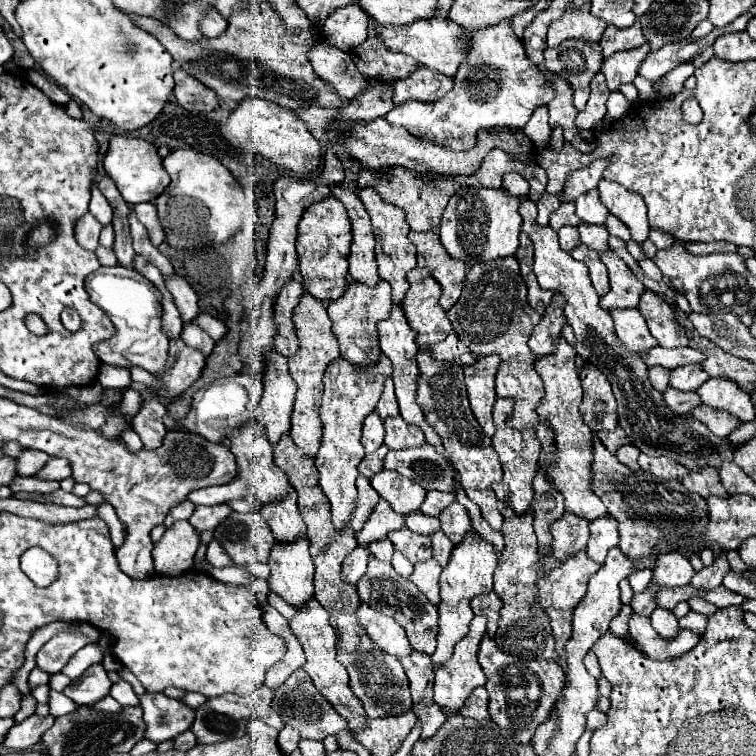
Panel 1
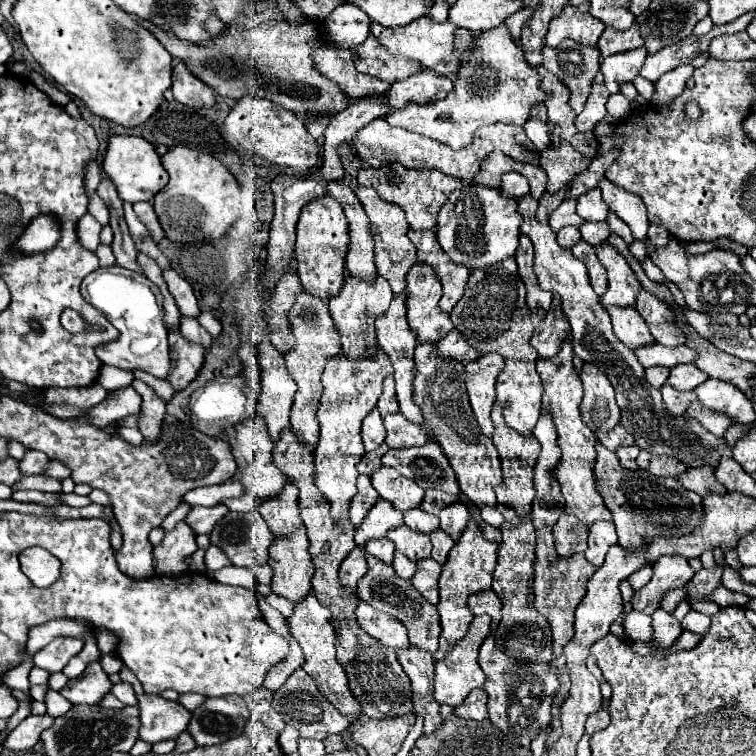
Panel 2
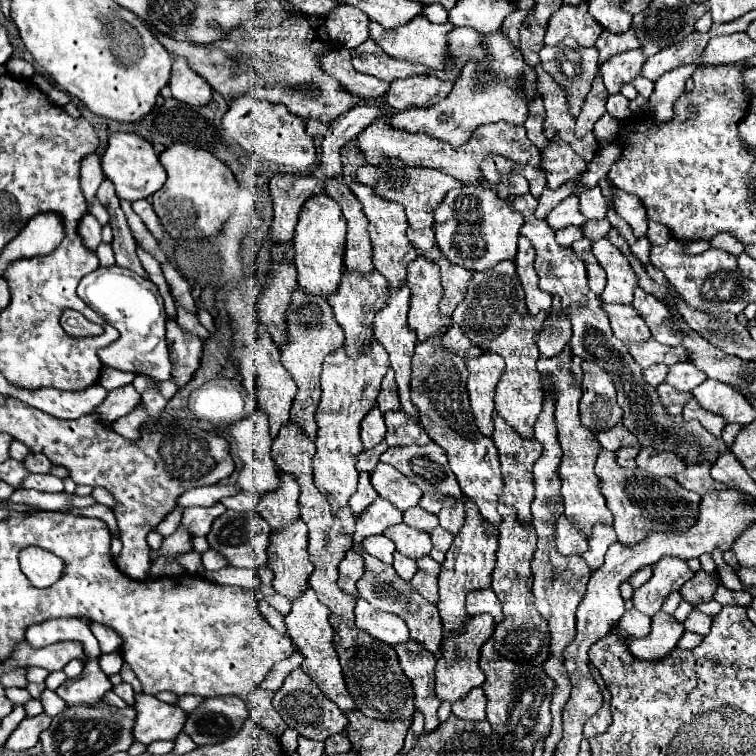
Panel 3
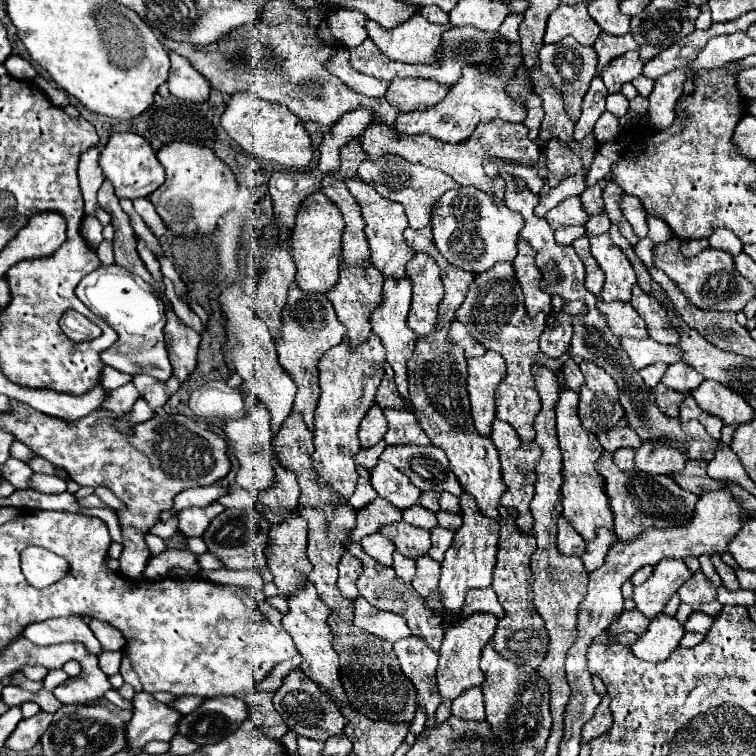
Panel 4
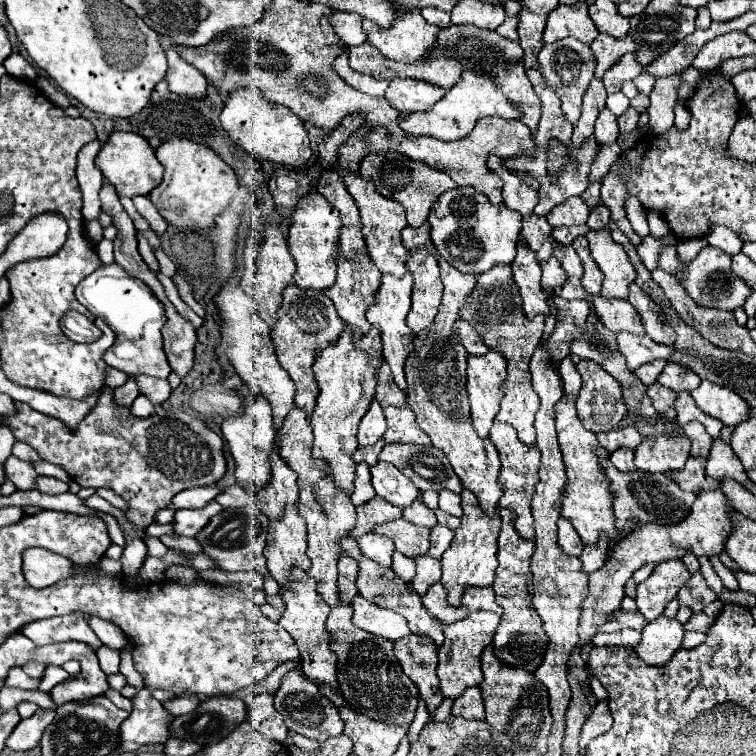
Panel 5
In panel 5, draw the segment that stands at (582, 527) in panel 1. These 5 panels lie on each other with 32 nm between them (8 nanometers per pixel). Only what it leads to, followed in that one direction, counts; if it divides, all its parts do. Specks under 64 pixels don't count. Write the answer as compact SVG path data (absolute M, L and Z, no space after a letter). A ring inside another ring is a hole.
M560 516L560 520L558 520L558 546L570 556L580 556L584 550L584 544L582 544L578 532L570 524L570 520L566 520L564 516Z

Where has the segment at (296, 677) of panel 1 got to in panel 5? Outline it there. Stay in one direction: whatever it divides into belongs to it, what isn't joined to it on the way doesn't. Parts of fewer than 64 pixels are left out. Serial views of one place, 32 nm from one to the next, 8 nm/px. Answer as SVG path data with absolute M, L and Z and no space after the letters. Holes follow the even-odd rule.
M292 670L282 678L282 684L274 694L274 706L282 714L284 724L288 726L290 732L302 734L302 736L318 740L318 742L328 740L330 736L342 734L344 722L342 722L342 718L338 714L338 708L318 690L318 686L314 682L310 682L298 670Z

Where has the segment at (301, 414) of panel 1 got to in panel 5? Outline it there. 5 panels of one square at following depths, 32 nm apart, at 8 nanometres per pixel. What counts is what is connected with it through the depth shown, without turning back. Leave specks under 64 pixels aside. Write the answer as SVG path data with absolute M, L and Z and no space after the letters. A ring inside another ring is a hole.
M294 284L286 288L284 292L284 302L282 308L278 310L278 324L272 332L272 340L276 344L276 356L282 368L290 374L290 378L296 384L296 400L294 406L306 412L306 418L310 422L312 410L316 406L316 396L318 396L318 384L314 378L312 364L316 356L334 344L340 334L344 332L342 320L338 320L338 314L334 312L334 306L330 304L330 298L324 292L314 292L314 290L302 290Z

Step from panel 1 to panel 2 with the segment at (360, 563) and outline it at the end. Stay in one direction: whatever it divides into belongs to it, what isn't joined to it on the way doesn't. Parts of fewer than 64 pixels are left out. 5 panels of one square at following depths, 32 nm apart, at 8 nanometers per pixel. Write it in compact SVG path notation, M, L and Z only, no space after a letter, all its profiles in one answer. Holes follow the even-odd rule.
M356 546L340 566L340 580L344 586L356 590L356 582L366 574L366 550Z

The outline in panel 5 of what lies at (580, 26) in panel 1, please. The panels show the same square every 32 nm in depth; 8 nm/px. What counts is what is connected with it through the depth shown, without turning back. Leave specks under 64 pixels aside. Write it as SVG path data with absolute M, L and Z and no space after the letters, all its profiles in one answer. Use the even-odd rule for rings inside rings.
M578 2L572 6L558 6L550 16L544 30L544 42L558 42L566 36L574 36L582 44L592 44L598 36L598 28L588 16L588 2Z

